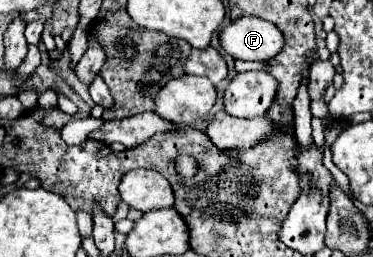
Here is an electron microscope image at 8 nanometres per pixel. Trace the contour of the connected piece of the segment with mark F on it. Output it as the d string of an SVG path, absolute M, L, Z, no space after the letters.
M240 17L220 31L222 49L234 59L268 61L284 47L284 35L274 23L260 17Z

